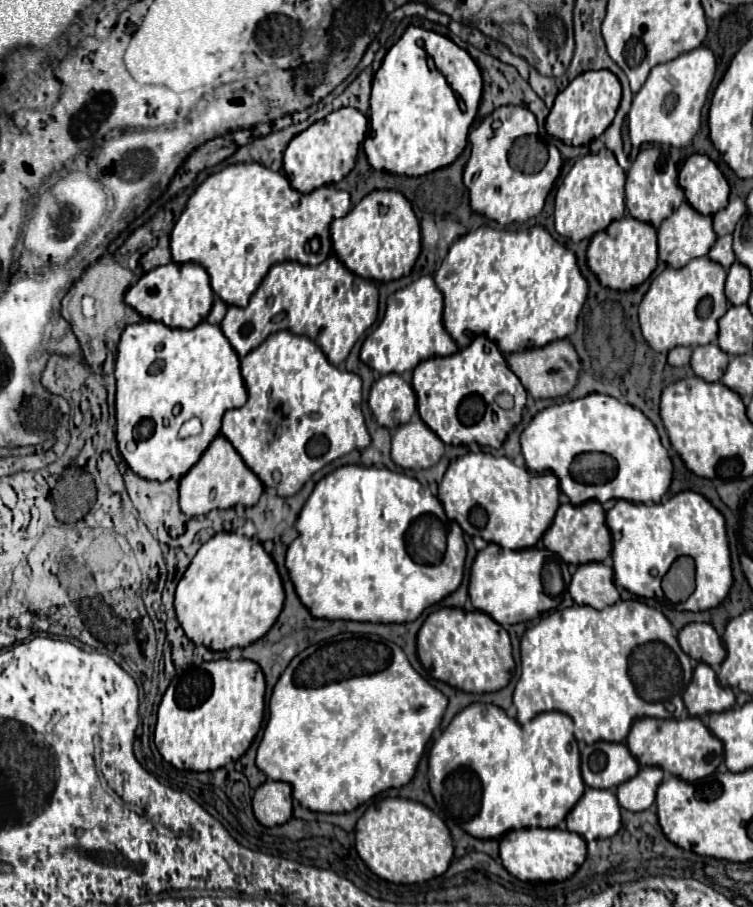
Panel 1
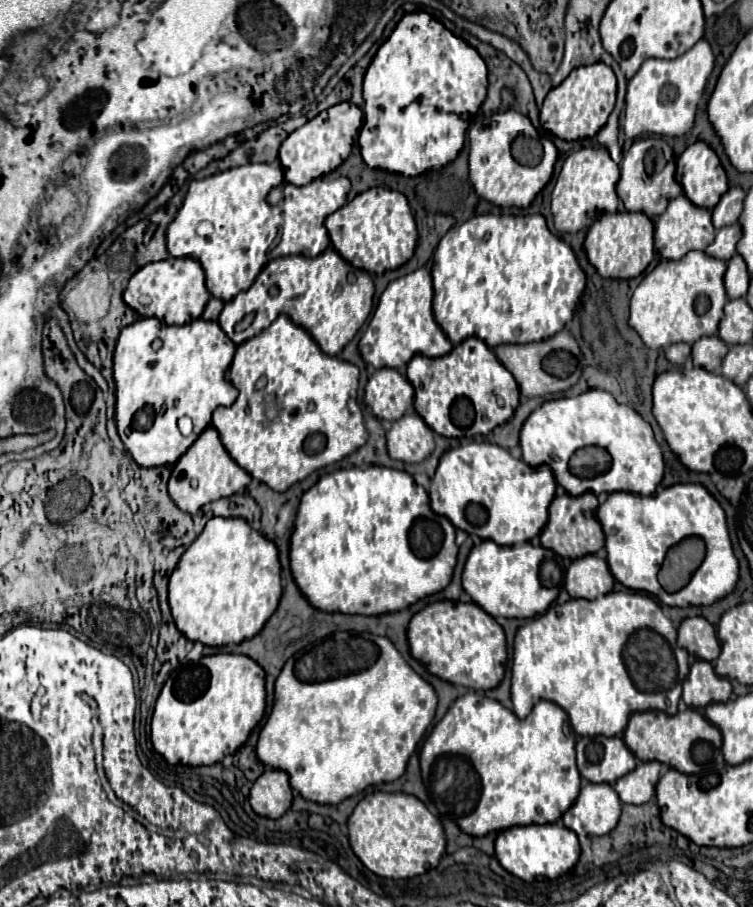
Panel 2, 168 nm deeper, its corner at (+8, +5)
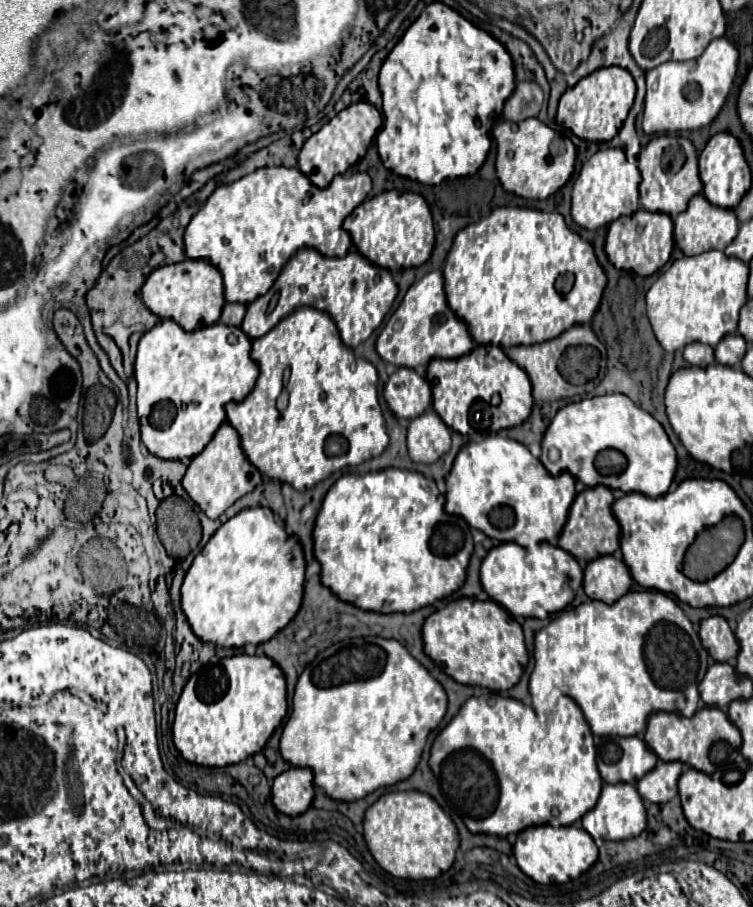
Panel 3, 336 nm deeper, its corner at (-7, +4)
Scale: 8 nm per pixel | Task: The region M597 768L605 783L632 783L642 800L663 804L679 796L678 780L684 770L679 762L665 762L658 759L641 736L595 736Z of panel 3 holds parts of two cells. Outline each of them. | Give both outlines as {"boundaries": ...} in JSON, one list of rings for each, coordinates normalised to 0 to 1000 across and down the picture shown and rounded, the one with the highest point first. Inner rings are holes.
{"boundaries":[[[[790,811],[790,824],[793,826],[793,847],[803,863],[817,864],[826,861],[843,865],[851,857],[870,848],[875,840],[874,834],[861,825],[861,820],[851,811]]],[[[875,838],[870,848],[851,857],[843,864],[853,882],[867,886],[880,886],[902,878],[900,860],[908,849],[902,840]]]]}

